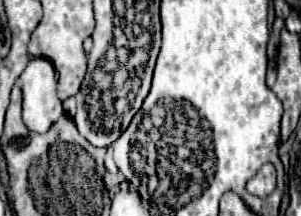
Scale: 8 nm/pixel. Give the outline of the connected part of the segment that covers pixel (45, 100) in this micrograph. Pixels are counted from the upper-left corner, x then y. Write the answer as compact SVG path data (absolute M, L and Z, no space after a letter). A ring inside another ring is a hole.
M32 58L26 70L20 74L20 86L24 94L24 110L22 110L24 124L34 132L46 132L64 114L62 102L56 94L56 76L52 64L44 58Z

